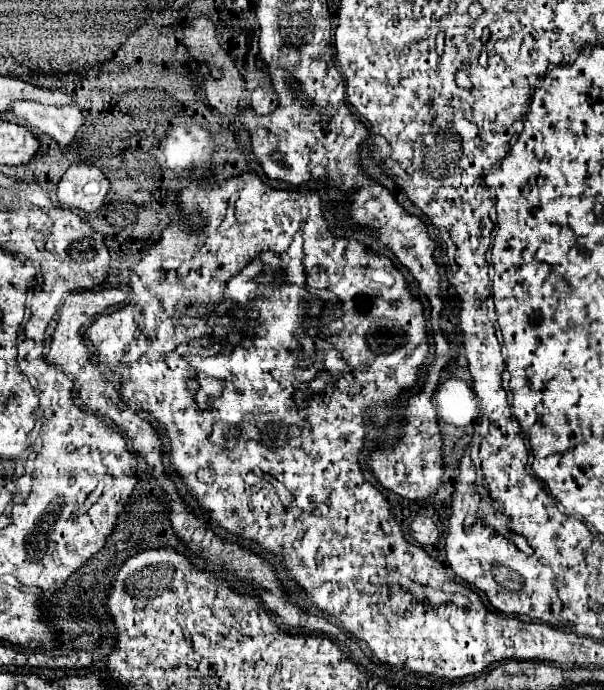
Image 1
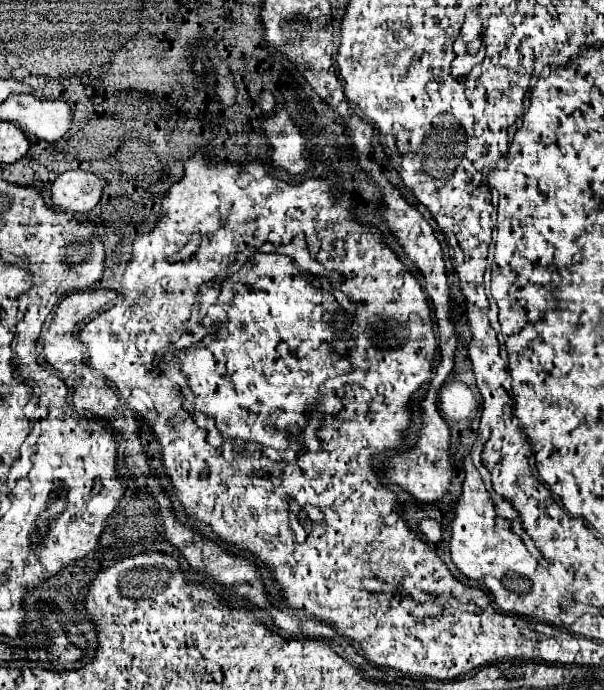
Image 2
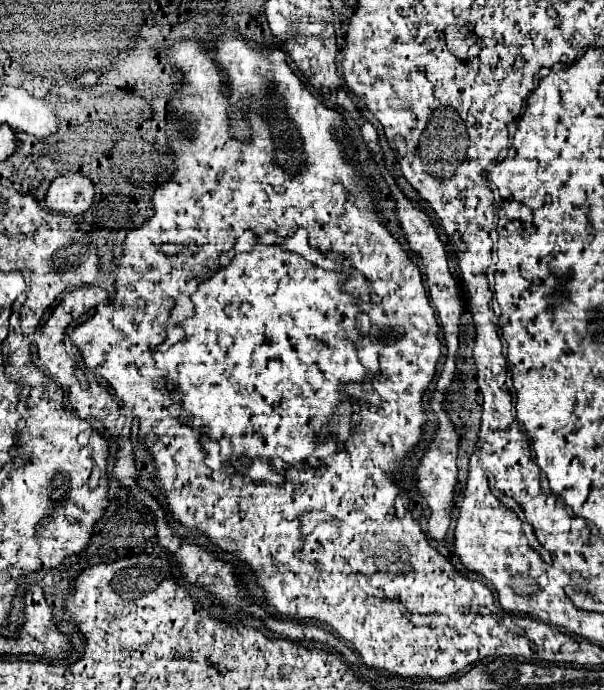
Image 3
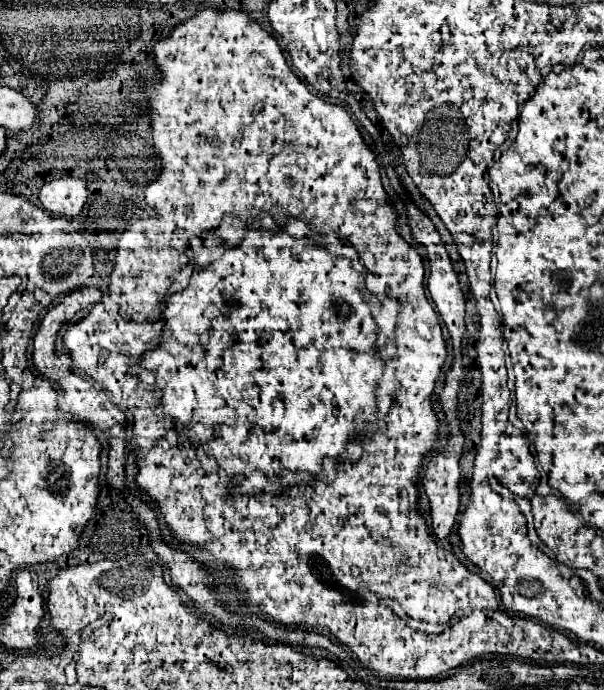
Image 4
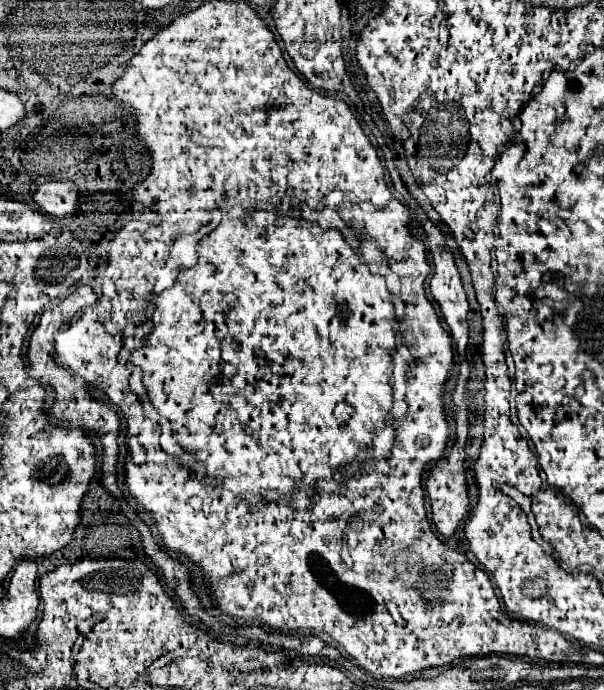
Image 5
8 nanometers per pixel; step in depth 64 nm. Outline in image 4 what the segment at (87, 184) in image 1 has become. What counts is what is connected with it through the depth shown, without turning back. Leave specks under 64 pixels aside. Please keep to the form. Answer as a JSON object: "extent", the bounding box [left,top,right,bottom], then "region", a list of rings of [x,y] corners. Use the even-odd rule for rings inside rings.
{"extent":[42,178,88,216],"region":[[[58,178],[42,186],[42,206],[54,216],[78,216],[88,200],[86,180],[82,178]]]}

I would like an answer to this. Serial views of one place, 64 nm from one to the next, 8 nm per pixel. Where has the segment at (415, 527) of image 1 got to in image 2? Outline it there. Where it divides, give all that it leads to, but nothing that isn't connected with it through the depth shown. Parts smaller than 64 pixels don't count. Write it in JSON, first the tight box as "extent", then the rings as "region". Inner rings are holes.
{"extent":[419,519,442,543],"region":[[[423,519],[419,525],[419,531],[422,532],[424,540],[428,540],[428,542],[438,543],[442,538],[440,524],[434,522],[434,519]]]}

